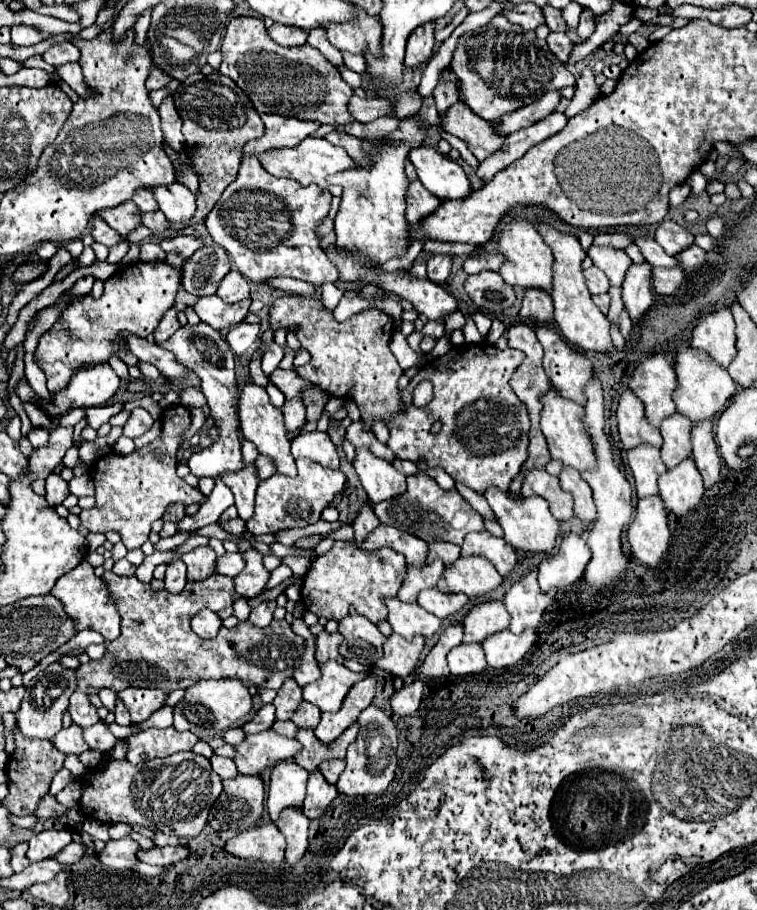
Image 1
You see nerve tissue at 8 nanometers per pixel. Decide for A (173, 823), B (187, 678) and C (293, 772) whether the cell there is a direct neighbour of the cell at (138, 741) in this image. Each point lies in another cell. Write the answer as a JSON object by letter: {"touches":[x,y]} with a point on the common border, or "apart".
{"A":{"touches":[156,757]},"B":"apart","C":"apart"}

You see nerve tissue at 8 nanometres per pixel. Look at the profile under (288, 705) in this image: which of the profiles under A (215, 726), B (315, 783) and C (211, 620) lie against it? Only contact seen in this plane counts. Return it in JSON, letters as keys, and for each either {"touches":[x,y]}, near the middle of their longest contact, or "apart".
{"A":"apart","B":"apart","C":"apart"}

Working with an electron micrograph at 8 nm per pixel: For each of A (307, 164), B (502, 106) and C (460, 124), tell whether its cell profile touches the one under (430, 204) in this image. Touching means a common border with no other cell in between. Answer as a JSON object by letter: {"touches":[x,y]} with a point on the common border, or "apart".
{"A":"apart","B":"apart","C":"apart"}

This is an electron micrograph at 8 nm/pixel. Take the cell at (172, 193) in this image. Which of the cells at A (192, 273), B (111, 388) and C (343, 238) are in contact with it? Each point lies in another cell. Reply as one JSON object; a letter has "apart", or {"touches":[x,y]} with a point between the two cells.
{"A":"apart","B":"apart","C":"apart"}

